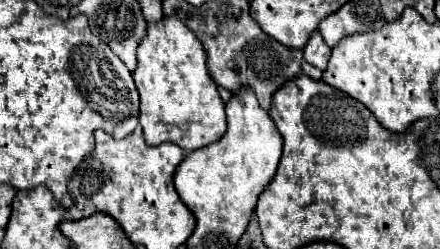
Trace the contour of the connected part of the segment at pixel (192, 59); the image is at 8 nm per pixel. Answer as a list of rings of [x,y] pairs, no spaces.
[[[162,17],[156,23],[148,23],[148,33],[138,47],[134,81],[140,91],[140,125],[148,145],[170,141],[184,151],[196,151],[226,133],[224,101],[208,73],[206,51],[178,17]]]

